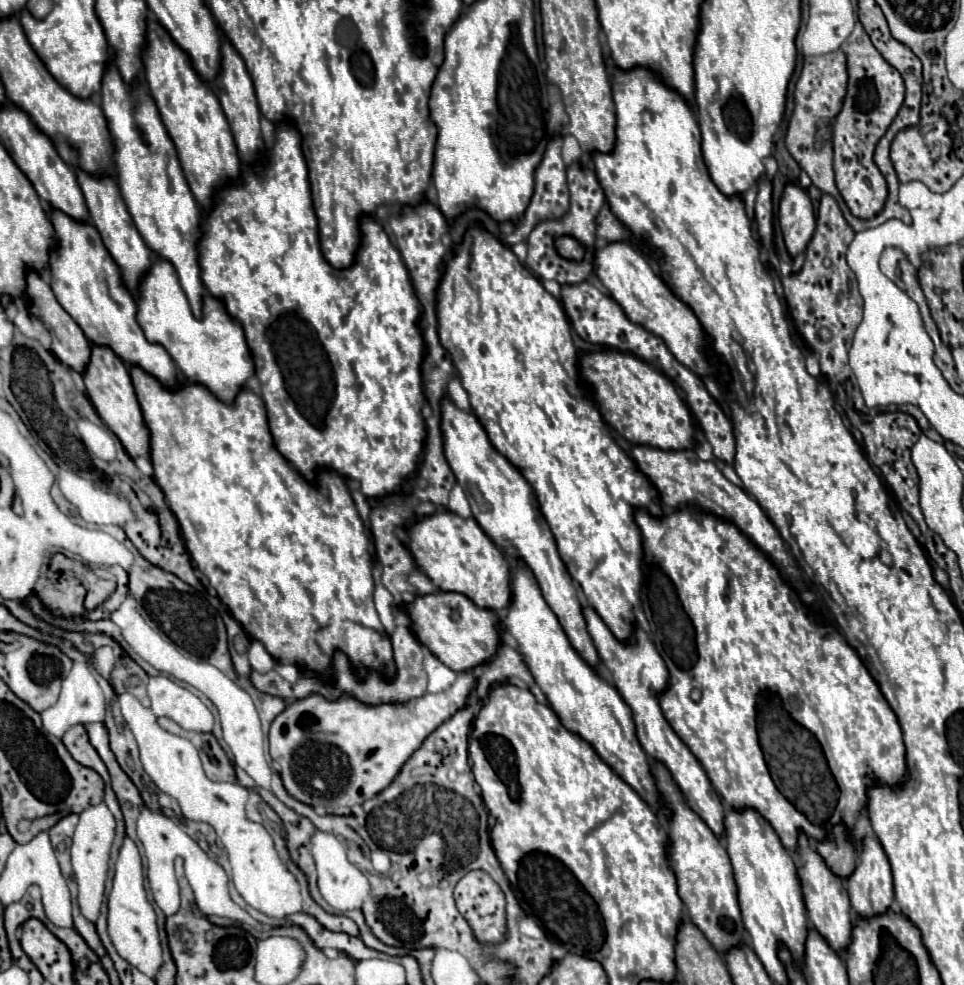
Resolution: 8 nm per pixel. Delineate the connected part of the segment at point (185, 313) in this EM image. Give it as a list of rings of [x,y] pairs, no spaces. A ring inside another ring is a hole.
[[[156,260],[142,280],[138,296],[138,322],[152,344],[166,348],[190,384],[208,388],[224,404],[232,404],[238,392],[246,388],[246,382],[254,376],[254,360],[240,324],[230,320],[222,302],[214,300],[214,296],[204,298],[204,316],[202,320],[196,320],[174,268],[164,260]]]

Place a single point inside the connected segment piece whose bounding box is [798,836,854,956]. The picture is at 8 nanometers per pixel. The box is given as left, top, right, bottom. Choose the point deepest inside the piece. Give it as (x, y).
(826, 897)

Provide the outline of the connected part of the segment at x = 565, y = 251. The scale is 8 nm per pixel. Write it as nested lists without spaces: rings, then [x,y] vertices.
[[[568,236],[558,240],[558,252],[562,252],[562,256],[572,258],[572,260],[580,260],[582,258],[582,246],[576,240],[570,240]]]

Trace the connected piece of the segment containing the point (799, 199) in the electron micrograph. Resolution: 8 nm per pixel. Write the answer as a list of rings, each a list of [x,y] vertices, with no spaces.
[[[786,186],[780,202],[780,226],[790,256],[796,258],[804,254],[814,236],[816,220],[810,198],[800,186]]]

